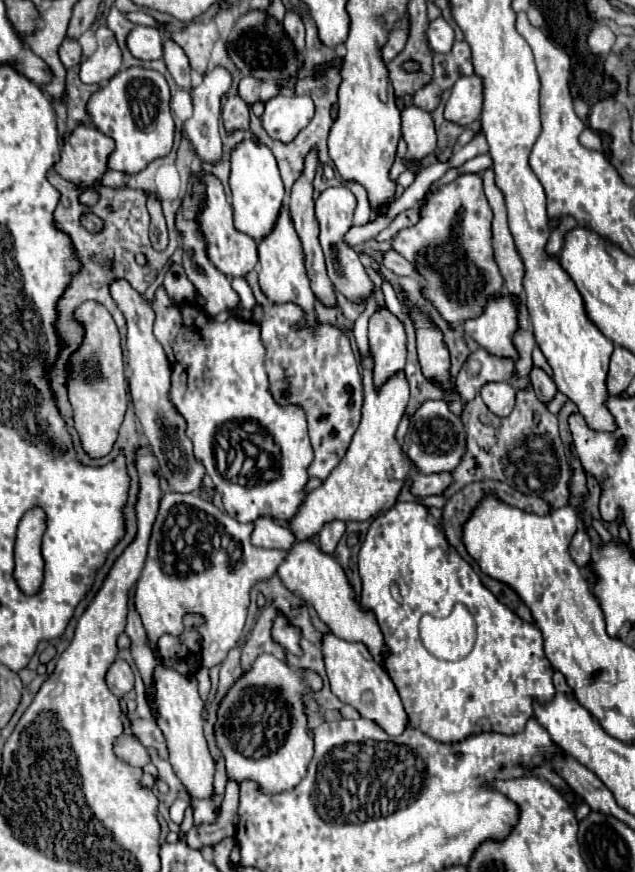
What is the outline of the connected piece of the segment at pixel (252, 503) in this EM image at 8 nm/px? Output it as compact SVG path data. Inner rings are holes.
M163 288L157 290L155 300L151 302L157 314L155 320L155 336L165 348L165 354L171 362L171 390L169 400L175 406L175 410L185 418L187 430L185 434L193 442L193 454L195 460L199 460L207 474L211 476L215 490L221 494L223 506L227 514L239 522L253 522L261 516L271 516L279 522L289 522L301 508L307 492L305 484L309 482L307 468L313 460L313 448L307 434L307 414L299 404L287 404L281 406L275 402L275 398L269 392L269 380L265 370L265 354L267 348L261 342L261 328L255 322L243 320L243 318L229 318L227 322L215 322L209 318L197 304L175 304L169 300L167 292ZM231 420L255 420L265 434L271 438L273 448L277 446L277 454L271 454L271 450L255 448L255 484L253 486L241 486L239 482L231 482L217 470L217 456L215 456L215 436L219 428L225 422Z

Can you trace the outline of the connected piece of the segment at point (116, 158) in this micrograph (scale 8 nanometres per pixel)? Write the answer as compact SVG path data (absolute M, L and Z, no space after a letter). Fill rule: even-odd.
M127 68L117 72L91 96L87 112L93 124L115 140L115 152L109 156L111 170L137 174L155 158L167 156L173 148L175 122L169 110L169 86L157 70Z

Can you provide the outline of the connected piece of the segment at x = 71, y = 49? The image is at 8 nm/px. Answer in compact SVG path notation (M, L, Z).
M65 38L59 46L59 58L65 68L77 66L81 62L81 46L75 38Z

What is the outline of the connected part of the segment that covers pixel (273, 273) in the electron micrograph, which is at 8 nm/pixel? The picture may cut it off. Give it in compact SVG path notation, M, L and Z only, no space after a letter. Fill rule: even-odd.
M283 204L273 230L265 238L261 238L261 242L257 244L257 248L259 248L257 272L259 272L261 290L265 292L265 296L271 302L295 302L295 304L299 304L309 314L307 322L313 324L315 318L317 318L315 316L315 308L313 308L315 296L313 296L313 290L311 290L309 280L307 280L307 270L305 270L301 240L299 240L299 234L295 232L295 226L291 224L291 216L289 216L287 204Z

